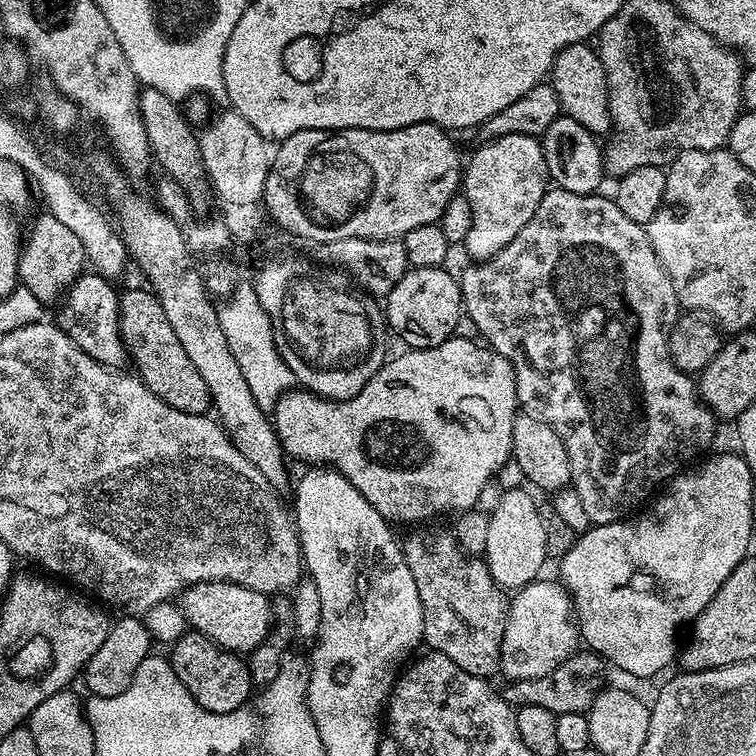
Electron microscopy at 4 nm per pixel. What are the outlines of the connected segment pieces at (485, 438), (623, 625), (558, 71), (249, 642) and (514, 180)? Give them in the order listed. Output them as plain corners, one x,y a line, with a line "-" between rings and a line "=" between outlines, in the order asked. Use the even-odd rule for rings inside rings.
456,334
451,340
442,342
433,348
404,350
401,356
396,356
393,360
391,357
384,363
374,374
374,378
370,378
370,382
366,382
362,386
362,390
358,390
358,394
354,394
348,400
326,400
323,396
318,396
315,392
307,390
284,392
277,399
275,407
270,412
270,419
280,439
281,447
293,461
295,461
294,459
305,460
305,465
308,466
321,464
335,468
352,483
354,488
358,490
358,494
362,494
362,498
366,498
366,502
370,502
370,506
374,506
374,510
378,510
378,514
382,514
384,520
393,525
416,526
421,522
431,521
428,519
438,515
439,512
453,511
452,513
459,514
471,509
475,505
478,494
482,494
482,486
497,475
496,471
504,463
509,463
512,454
514,418
518,415
518,402
514,397
512,363
502,354
495,352
493,348
489,348
483,343
480,344
475,344
472,340
463,340
460,334
=
733,452
709,455
704,458
709,460
701,459
695,466
673,476
666,488
668,493
655,497
656,505
648,516
637,515
612,524
590,526
579,533
576,544
559,557
559,579
568,590
579,639
583,643
585,640
591,651
628,676
656,676
671,660
673,663
678,656
676,639
680,636
680,627
691,625
722,582
726,582
749,555
754,477
743,455
=
591,43
566,45
552,63
550,83
558,94
563,115
574,118
574,122
582,122
582,126
586,126
586,130
590,130
597,138
609,135
612,119
608,113
608,76
597,49
=
225,580
198,582
180,593
178,603
189,629
201,632
227,652
251,654
263,642
272,623
272,605
265,593
=
506,134
479,146
462,168
462,195
470,202
472,215
470,234
466,234
462,248
476,262
489,260
502,246
510,246
518,238
518,230
534,218
538,202
550,188
546,158
537,137

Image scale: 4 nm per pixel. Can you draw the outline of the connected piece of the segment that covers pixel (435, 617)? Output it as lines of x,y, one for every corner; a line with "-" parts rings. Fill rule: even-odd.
432,526
413,527
409,531
412,533
402,540
406,566
414,574
414,586
418,586
422,602
423,643
431,651
446,654
466,674
491,677
491,672
498,668
509,597
494,582
487,563
460,549
451,531
428,527

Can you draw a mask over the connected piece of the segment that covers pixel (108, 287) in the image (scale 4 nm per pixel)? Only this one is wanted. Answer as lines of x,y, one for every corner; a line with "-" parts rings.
95,271
81,274
66,293
64,309
60,316
68,337
86,354
111,368
123,369
129,363
128,351
120,337
120,297
117,289
112,289
113,281

